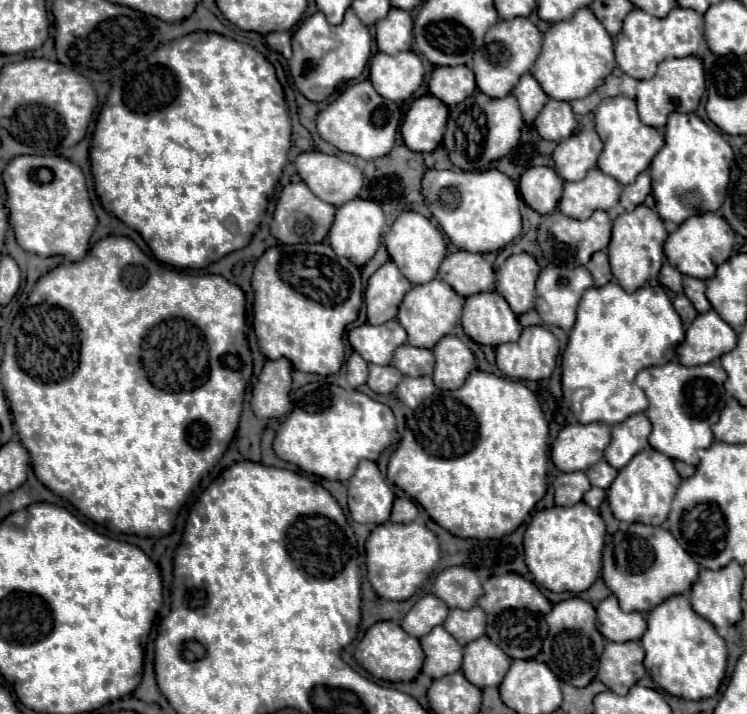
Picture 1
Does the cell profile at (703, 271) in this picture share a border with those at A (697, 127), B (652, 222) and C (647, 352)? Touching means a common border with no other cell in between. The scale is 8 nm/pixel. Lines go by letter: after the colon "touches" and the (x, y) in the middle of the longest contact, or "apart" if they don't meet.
A: touches (697, 215)
B: touches (663, 247)
C: apart

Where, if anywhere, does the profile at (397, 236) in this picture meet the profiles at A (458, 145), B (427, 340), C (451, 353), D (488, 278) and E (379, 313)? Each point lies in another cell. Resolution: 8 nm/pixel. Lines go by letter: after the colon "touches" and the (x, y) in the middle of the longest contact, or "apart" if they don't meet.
A: apart
B: touches (424, 283)
C: apart
D: touches (440, 263)
E: touches (400, 271)

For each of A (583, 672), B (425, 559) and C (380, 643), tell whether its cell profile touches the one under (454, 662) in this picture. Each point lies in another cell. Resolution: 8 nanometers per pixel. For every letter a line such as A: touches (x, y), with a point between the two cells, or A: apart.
A: apart
B: apart
C: touches (423, 655)

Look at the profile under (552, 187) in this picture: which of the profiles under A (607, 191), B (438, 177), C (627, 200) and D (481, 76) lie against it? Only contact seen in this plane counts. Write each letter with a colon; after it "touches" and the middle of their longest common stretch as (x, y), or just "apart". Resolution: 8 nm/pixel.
A: touches (560, 196)
B: touches (518, 192)
C: apart
D: apart

